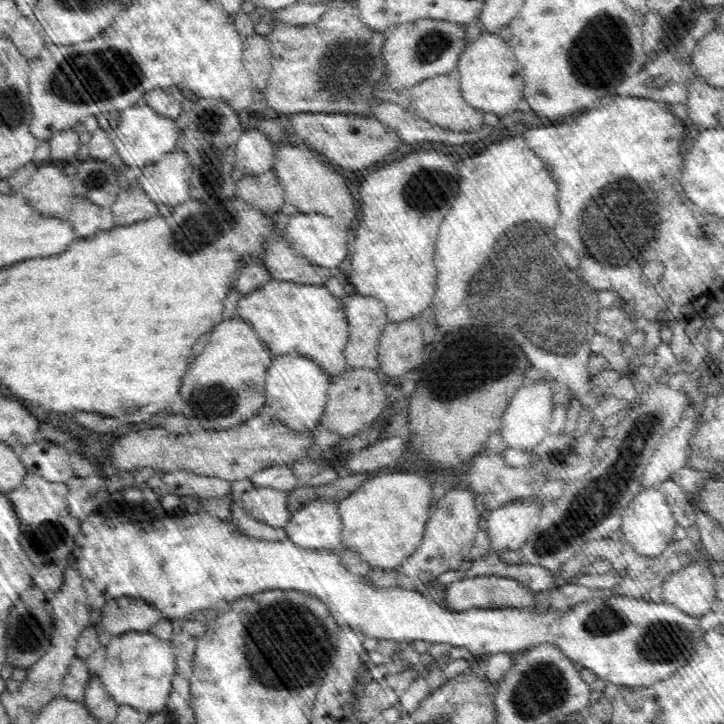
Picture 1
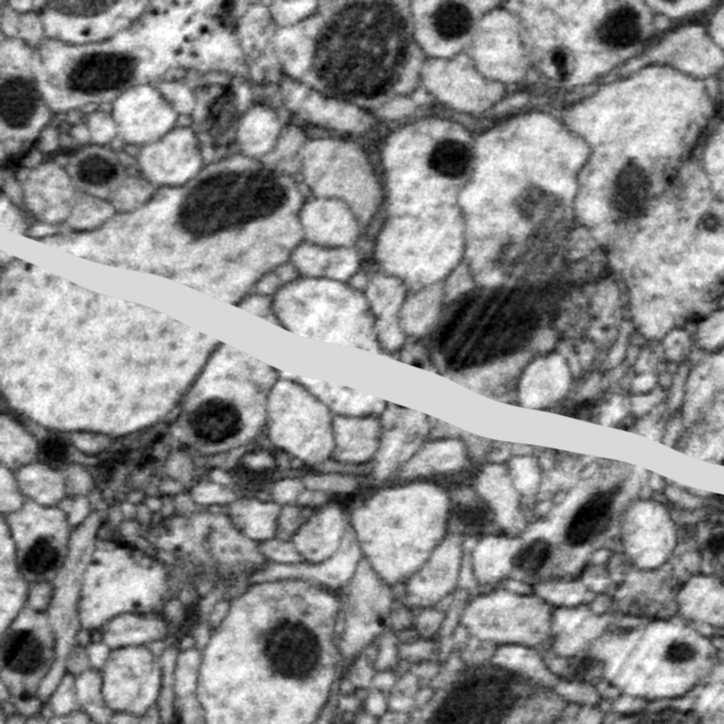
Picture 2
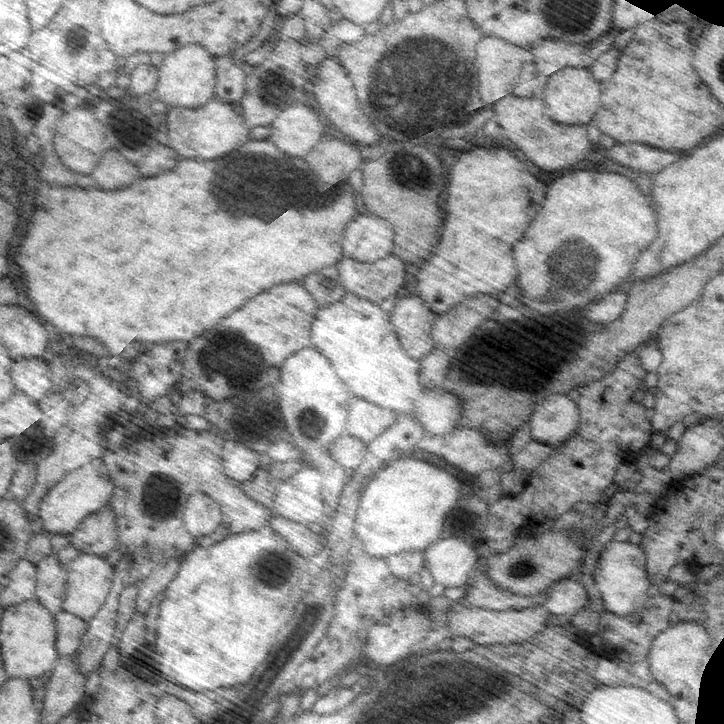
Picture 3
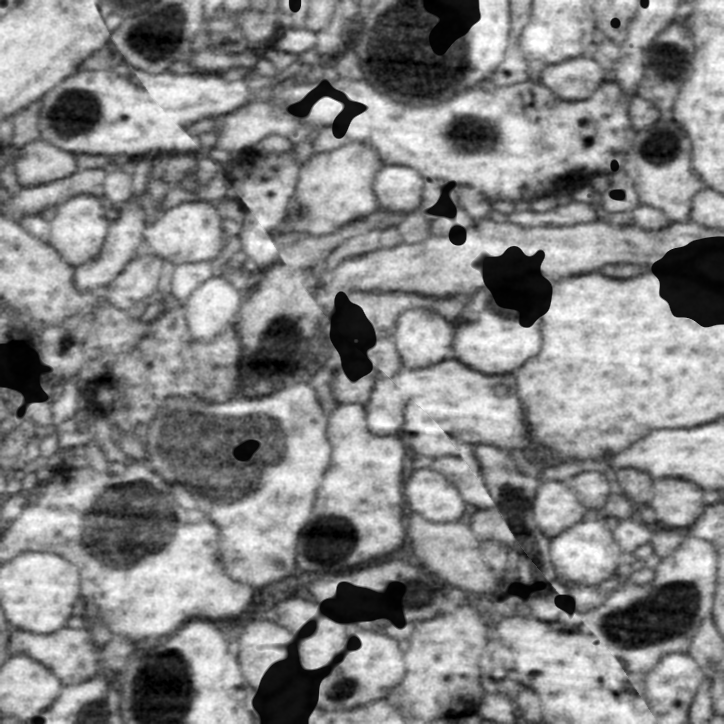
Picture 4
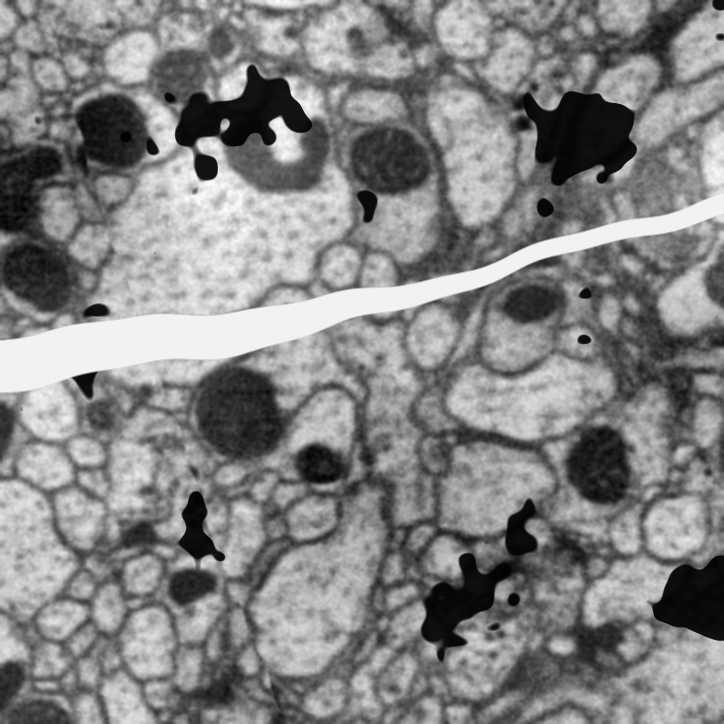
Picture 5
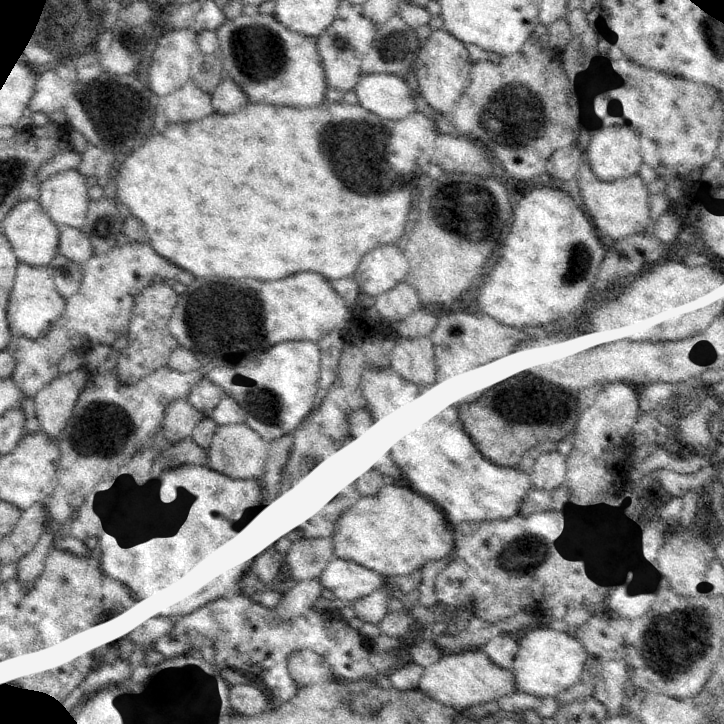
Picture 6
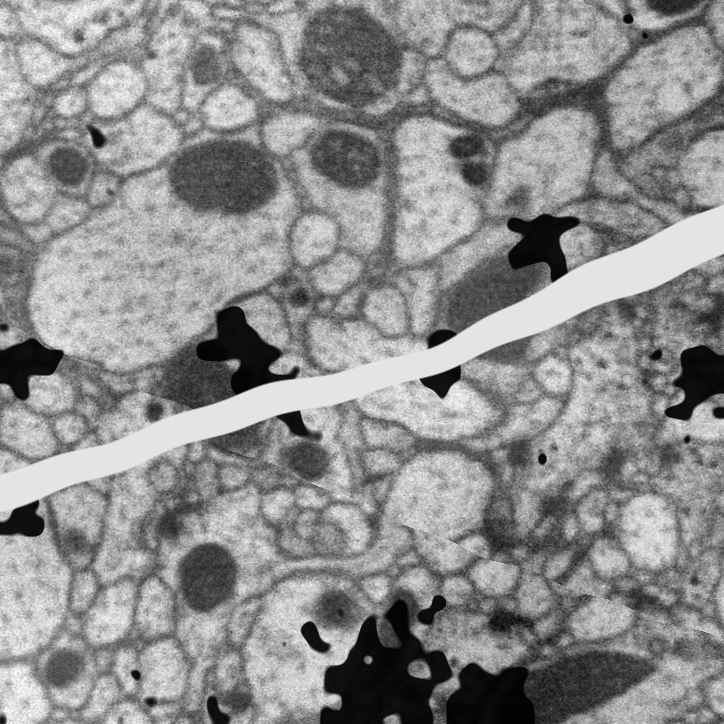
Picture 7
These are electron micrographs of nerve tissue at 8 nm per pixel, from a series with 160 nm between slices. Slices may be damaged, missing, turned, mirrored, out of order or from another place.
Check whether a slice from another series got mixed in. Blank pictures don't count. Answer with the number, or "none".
none

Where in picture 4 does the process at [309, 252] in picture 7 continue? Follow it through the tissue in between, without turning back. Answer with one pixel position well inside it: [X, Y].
[433, 497]

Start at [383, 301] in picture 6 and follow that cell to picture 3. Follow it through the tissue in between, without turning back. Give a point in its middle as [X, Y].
[381, 278]

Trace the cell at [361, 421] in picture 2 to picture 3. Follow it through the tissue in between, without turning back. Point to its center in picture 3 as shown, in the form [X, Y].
[365, 420]

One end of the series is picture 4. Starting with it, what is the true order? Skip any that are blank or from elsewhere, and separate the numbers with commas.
4, 1, 2, 3, 7, 6, 5

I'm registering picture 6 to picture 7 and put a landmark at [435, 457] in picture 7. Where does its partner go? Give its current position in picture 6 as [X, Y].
[392, 493]

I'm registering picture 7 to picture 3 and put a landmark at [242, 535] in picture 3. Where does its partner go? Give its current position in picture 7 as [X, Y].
[295, 584]

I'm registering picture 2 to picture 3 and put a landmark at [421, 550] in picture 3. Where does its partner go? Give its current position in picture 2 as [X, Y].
[448, 559]

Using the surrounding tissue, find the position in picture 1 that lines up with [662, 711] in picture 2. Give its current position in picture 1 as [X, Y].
[666, 699]

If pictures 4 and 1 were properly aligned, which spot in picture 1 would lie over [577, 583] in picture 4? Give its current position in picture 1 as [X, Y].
[155, 115]

